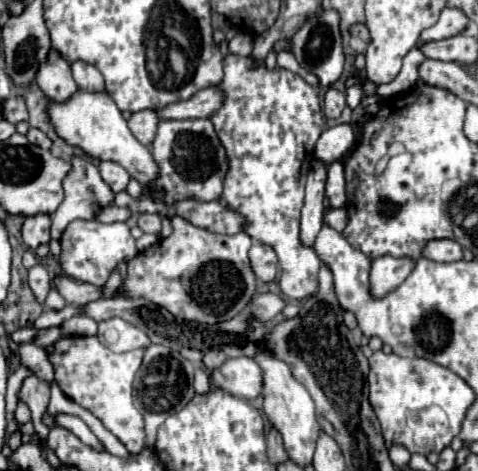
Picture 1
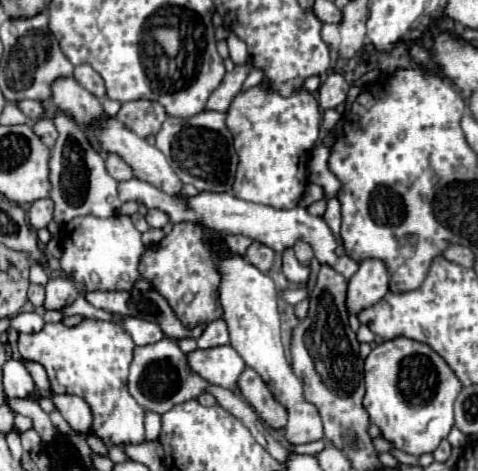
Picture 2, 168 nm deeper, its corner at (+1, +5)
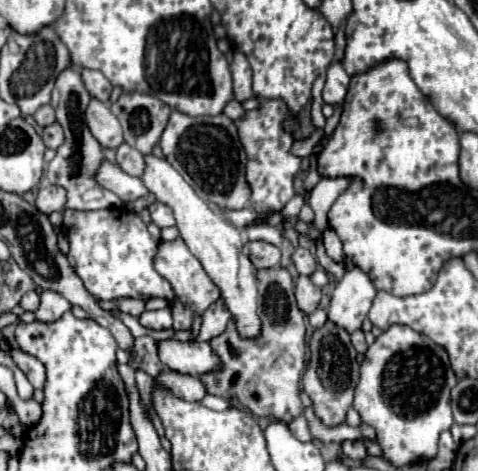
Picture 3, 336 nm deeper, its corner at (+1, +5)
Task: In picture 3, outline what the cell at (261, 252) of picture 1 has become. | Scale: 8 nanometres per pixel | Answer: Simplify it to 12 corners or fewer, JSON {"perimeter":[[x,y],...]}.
{"perimeter":[[246,242],[246,256],[256,268],[280,266],[280,248]]}

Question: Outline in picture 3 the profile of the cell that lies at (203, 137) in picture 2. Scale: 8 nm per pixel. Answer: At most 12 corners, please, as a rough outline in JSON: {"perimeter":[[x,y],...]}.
{"perimeter":[[172,110],[164,158],[204,202],[242,210],[246,152],[226,114]]}

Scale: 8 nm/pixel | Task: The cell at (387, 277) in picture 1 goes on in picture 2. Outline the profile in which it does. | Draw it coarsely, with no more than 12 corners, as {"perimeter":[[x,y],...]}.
{"perimeter":[[364,260],[348,282],[352,314],[390,290],[382,260]]}

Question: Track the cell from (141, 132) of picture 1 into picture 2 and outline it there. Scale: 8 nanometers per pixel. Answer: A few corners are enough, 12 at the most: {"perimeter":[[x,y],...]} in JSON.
{"perimeter":[[158,102],[122,104],[116,114],[140,138],[158,134],[168,114]]}

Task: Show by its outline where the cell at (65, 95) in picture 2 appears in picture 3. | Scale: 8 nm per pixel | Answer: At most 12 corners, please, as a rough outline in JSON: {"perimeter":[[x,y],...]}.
{"perimeter":[[92,98],[86,124],[102,148],[124,142],[122,126],[104,102]]}

